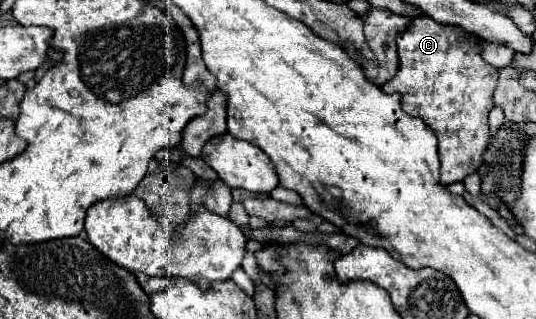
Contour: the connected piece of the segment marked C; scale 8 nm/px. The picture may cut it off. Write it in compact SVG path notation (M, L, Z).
M418 16L412 20L410 28L396 38L398 42L398 58L400 66L392 80L388 80L382 92L392 94L398 92L404 98L404 112L410 116L418 116L430 126L438 138L438 152L440 152L440 184L448 186L452 182L462 182L468 174L474 174L482 164L484 150L488 146L488 112L494 106L492 92L498 80L498 68L486 64L476 48L476 40L468 40L468 32L456 26L442 26L428 16Z

